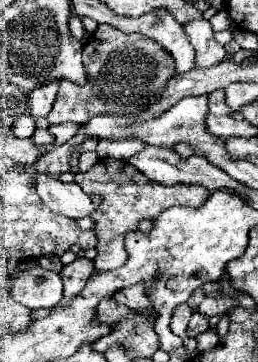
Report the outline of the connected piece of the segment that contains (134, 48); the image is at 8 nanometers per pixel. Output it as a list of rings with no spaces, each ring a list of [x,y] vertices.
[[[100,24],[98,30],[88,38],[88,42],[84,44],[82,62],[88,74],[86,86],[74,86],[74,82],[60,84],[58,96],[48,114],[50,124],[84,124],[98,114],[140,114],[162,94],[166,82],[176,76],[172,56],[158,42],[138,32],[126,34],[110,24]]]

